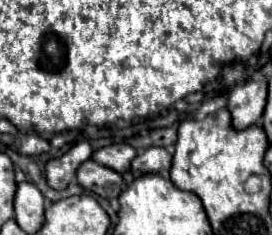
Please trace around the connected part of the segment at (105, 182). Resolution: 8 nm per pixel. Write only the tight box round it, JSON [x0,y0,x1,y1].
[77,159,125,199]

